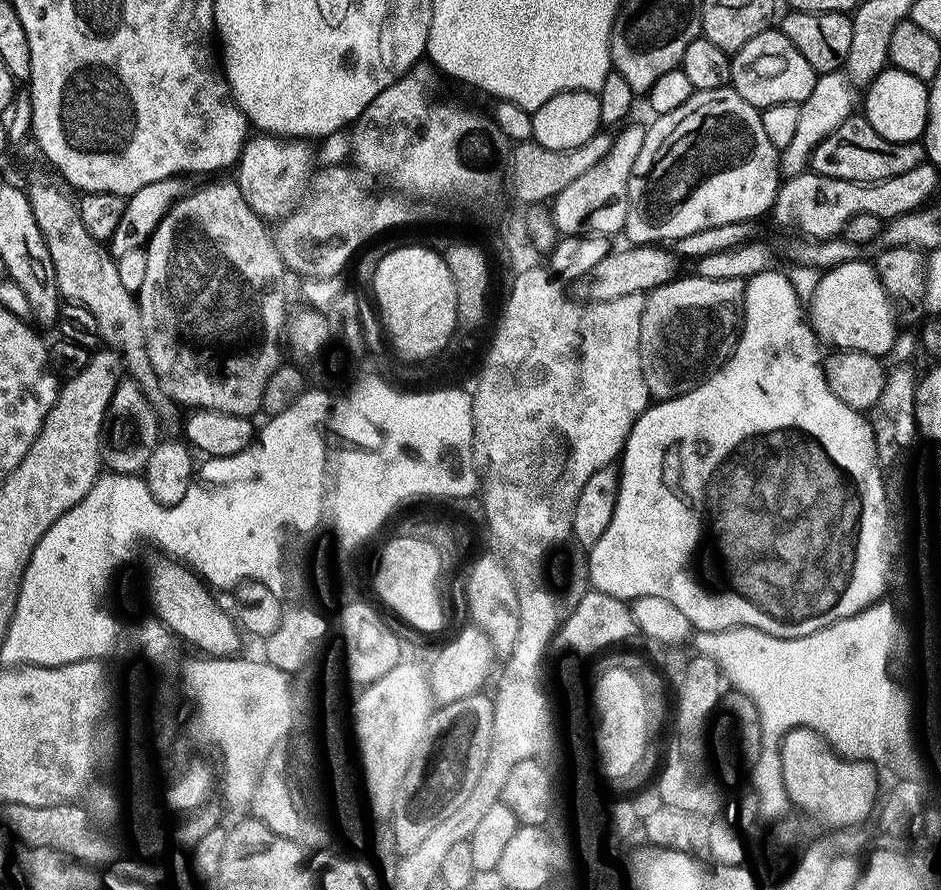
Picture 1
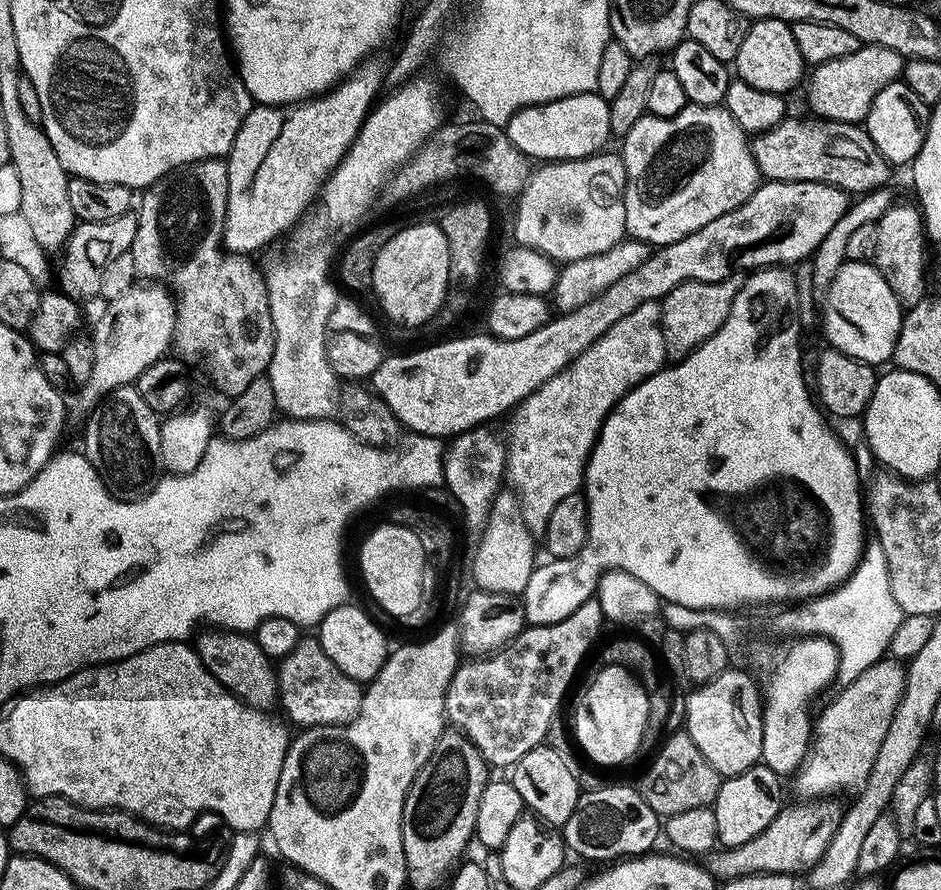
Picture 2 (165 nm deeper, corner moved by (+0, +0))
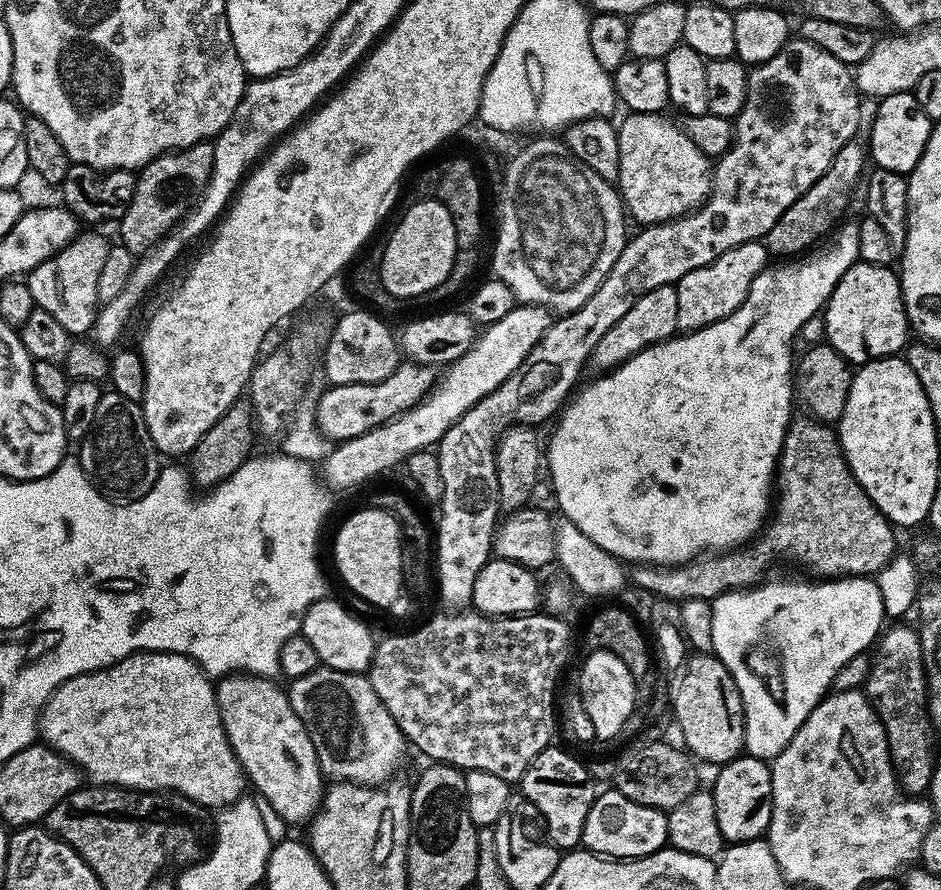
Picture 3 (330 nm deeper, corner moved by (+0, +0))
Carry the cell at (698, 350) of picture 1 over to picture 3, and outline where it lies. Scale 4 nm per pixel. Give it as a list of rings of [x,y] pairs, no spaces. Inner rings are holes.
[[[751,240],[742,246],[726,250],[710,266],[690,270],[674,286],[678,294],[678,329],[681,333],[697,332],[699,328],[710,326],[738,310],[750,294],[750,286],[762,269],[769,267],[770,255],[765,245],[758,240]]]

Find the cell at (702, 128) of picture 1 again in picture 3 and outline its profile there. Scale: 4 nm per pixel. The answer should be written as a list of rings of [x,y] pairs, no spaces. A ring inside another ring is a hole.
[[[634,112],[625,115],[624,121],[619,121],[618,131],[618,162],[620,163],[620,178],[618,191],[624,201],[627,215],[637,220],[637,225],[661,224],[667,220],[677,220],[688,212],[694,212],[705,200],[712,188],[710,175],[710,160],[690,142],[690,138],[681,130],[679,123],[667,120],[667,115],[655,112]]]

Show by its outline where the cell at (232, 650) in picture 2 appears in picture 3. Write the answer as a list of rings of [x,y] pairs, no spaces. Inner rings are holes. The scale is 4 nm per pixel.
[[[229,674],[215,685],[215,689],[226,738],[242,766],[247,783],[256,787],[255,795],[264,804],[268,803],[265,805],[277,812],[285,824],[307,825],[322,807],[326,777],[320,770],[314,742],[310,742],[310,734],[306,734],[302,718],[294,714],[287,691],[267,676],[247,674]]]

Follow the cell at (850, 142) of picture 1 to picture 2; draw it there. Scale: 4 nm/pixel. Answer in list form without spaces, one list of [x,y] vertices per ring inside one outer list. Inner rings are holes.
[[[786,118],[778,126],[751,137],[752,153],[765,181],[822,182],[849,194],[868,193],[889,183],[893,165],[874,146],[867,127],[848,120],[812,120]]]

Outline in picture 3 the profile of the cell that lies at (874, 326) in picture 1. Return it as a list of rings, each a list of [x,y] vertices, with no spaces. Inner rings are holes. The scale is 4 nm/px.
[[[863,262],[852,264],[850,270],[842,274],[838,286],[834,286],[822,315],[827,343],[856,366],[882,356],[897,355],[899,348],[909,343],[910,325],[900,293],[900,277],[891,267]]]

